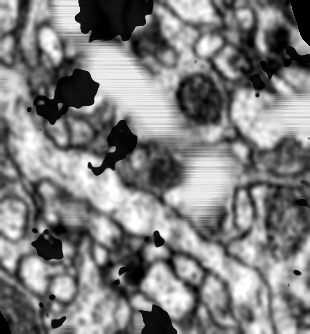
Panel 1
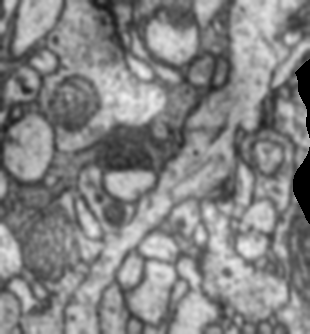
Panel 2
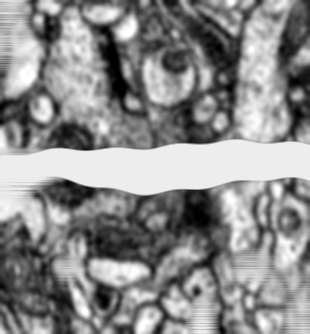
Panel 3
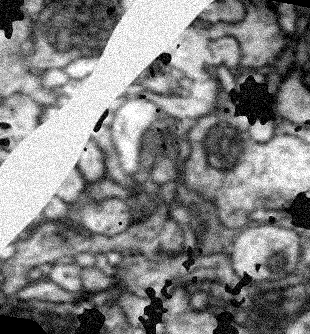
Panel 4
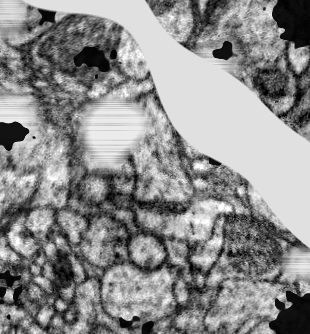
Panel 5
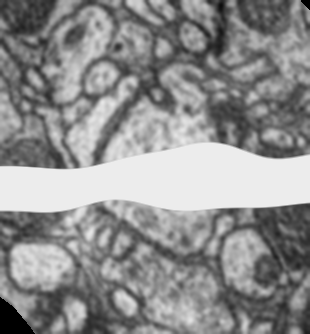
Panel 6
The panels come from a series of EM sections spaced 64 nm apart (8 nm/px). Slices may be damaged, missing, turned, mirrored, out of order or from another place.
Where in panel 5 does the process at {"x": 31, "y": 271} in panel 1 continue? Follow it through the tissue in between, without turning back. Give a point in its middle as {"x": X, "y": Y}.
{"x": 41, "y": 221}

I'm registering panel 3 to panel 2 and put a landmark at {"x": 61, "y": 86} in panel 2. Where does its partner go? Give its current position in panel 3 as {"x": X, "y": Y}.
{"x": 56, "y": 134}

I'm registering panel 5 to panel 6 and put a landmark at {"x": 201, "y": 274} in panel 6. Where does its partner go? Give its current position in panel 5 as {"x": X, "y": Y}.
{"x": 210, "y": 40}

